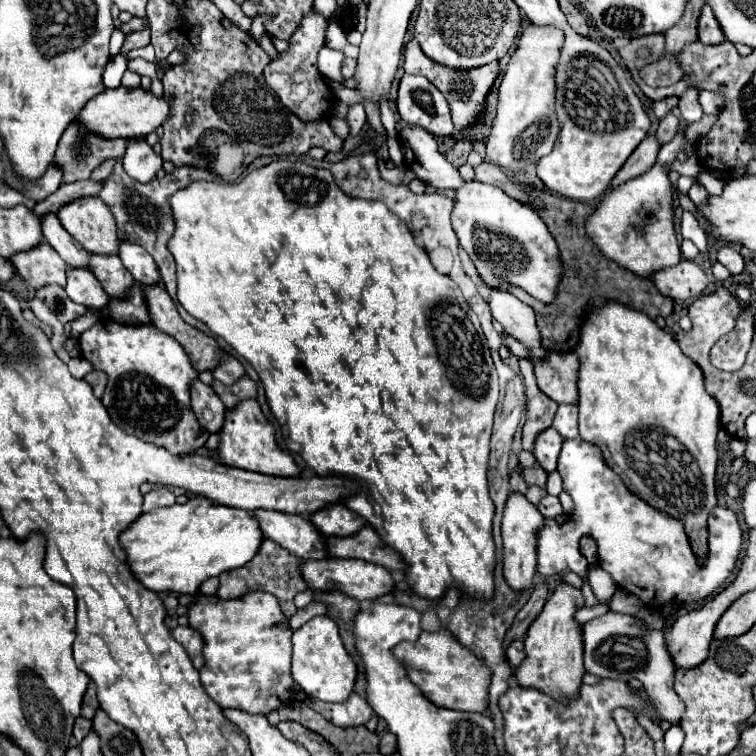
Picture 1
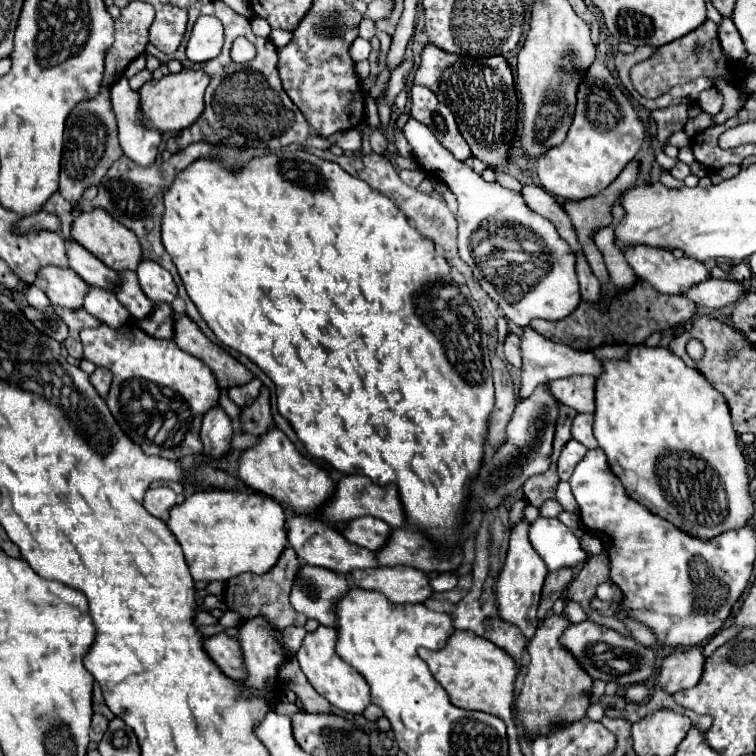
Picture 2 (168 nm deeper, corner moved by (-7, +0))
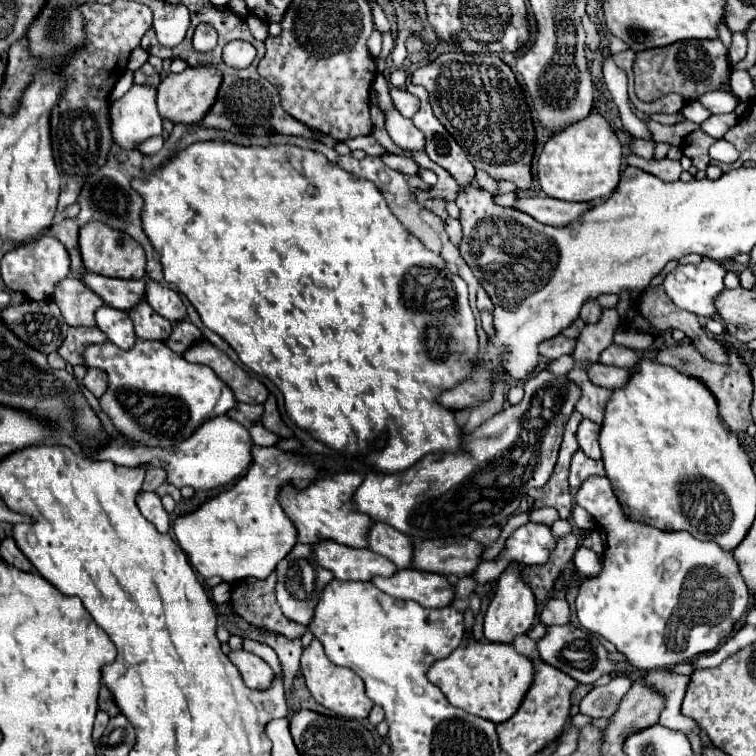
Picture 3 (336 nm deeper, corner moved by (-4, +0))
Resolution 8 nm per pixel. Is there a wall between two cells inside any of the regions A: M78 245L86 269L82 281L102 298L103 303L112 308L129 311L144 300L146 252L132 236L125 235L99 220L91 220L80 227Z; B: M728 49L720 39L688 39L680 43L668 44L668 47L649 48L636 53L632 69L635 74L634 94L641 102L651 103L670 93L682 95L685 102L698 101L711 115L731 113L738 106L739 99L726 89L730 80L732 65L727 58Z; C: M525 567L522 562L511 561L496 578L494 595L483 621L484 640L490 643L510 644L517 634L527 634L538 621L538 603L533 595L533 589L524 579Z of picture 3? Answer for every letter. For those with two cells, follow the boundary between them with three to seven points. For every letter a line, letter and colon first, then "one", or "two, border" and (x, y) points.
A: two, border (86, 270), (89, 269), (110, 277), (142, 278), (144, 280)
B: two, border (725, 89), (705, 91), (697, 97), (698, 100)
C: one

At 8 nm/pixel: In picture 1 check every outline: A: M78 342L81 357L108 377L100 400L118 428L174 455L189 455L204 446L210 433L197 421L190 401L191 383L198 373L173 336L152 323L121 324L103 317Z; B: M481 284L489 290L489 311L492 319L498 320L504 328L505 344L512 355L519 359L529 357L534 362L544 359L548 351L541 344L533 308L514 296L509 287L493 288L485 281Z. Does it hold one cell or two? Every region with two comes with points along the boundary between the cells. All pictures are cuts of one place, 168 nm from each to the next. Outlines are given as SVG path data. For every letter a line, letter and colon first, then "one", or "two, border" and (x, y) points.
A: one
B: two, border (506, 334), (509, 333), (518, 339), (528, 349), (529, 356)

